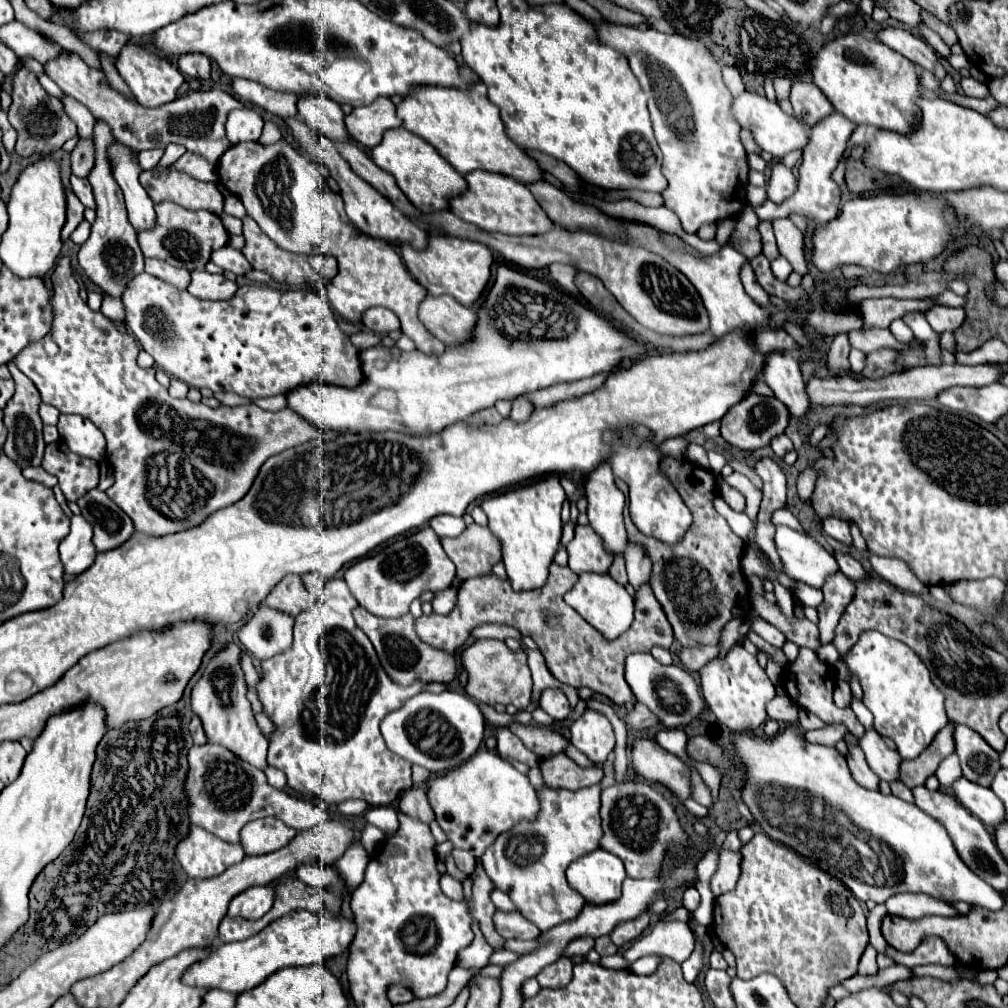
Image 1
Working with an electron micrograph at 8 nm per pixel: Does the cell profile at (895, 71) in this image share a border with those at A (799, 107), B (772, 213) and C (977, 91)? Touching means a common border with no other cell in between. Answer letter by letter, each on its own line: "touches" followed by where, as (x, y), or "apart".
A: touches (824, 94)
B: touches (846, 117)
C: apart

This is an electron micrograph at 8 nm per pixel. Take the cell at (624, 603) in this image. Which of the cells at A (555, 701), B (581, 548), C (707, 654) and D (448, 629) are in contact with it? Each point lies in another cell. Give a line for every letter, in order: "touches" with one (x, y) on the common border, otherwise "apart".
A: apart
B: touches (593, 571)
C: apart
D: touches (590, 623)

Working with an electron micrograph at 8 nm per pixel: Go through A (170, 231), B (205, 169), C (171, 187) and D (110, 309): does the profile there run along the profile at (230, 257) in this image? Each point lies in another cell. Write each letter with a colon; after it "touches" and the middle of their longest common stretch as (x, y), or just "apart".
A: touches (216, 249)
B: apart
C: apart
D: apart

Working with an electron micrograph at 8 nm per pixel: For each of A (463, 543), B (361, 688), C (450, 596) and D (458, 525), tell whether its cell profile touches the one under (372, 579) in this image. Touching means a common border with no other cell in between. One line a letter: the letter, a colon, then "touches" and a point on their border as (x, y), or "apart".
A: touches (448, 557)
B: touches (350, 591)
C: touches (442, 589)
D: touches (434, 531)

